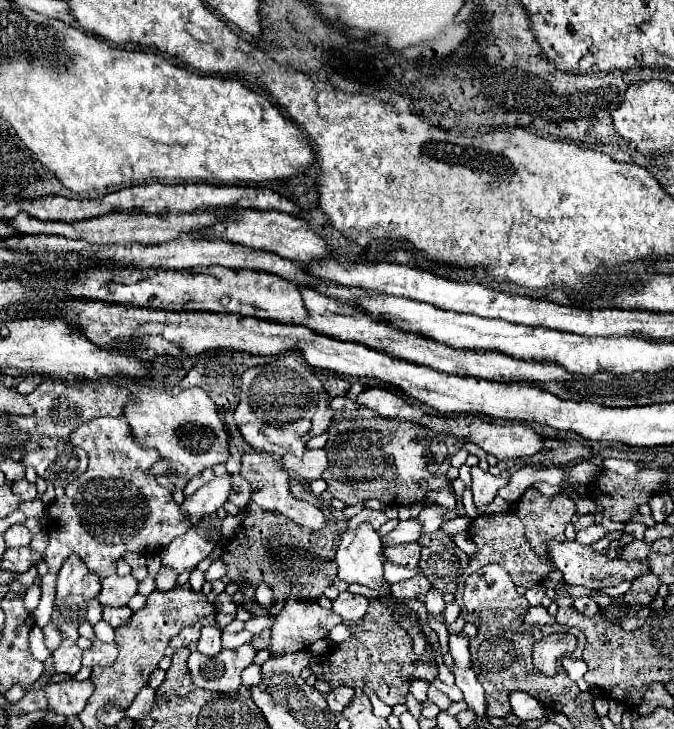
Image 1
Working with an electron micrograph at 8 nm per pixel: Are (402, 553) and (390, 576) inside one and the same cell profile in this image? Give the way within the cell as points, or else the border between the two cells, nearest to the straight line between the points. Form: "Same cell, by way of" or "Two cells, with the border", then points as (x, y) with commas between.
Two cells, with the border (384, 559), (390, 560), (395, 564), (400, 564), (401, 566), (406, 566), (411, 570), (415, 570), (415, 568), (417, 568), (418, 566)

